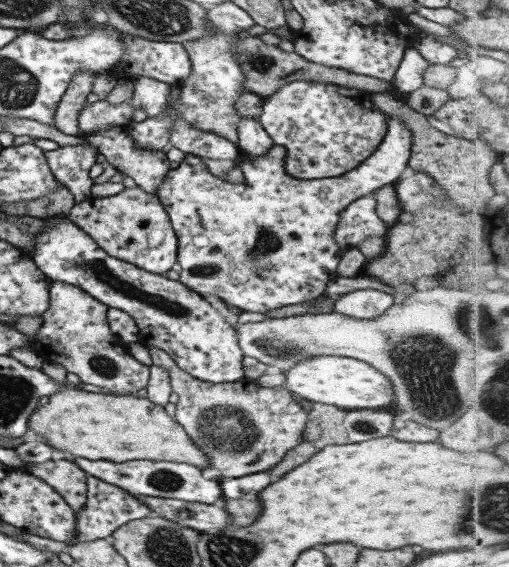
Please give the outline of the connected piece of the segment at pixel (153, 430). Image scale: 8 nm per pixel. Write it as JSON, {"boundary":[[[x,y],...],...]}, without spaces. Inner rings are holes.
{"boundary":[[[43,362],[40,369],[51,377],[51,381],[61,383],[61,388],[49,394],[44,406],[39,404],[35,407],[27,416],[27,426],[52,449],[67,451],[73,458],[86,458],[88,461],[173,461],[202,470],[208,467],[207,453],[197,449],[183,427],[165,413],[163,406],[133,394],[111,395],[75,388],[65,381],[66,371],[59,363]]]}

